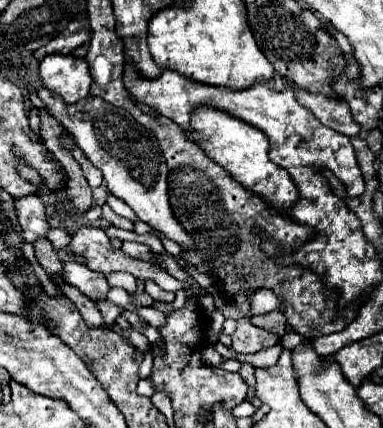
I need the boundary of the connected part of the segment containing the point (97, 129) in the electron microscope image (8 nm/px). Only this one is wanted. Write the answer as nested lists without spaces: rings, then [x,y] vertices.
[[[46,87],[38,89],[38,97],[46,103],[50,115],[74,137],[88,161],[104,173],[104,181],[118,199],[128,203],[144,223],[176,241],[182,249],[192,249],[192,237],[178,225],[168,203],[168,167],[154,133],[142,127],[128,111],[114,107],[100,97],[86,97],[86,101],[66,105],[62,97],[50,93]]]

